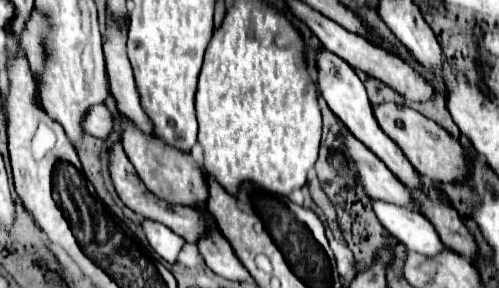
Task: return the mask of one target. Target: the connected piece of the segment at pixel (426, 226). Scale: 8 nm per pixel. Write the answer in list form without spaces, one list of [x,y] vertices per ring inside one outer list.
[[[381,201],[371,203],[375,215],[381,219],[381,225],[399,241],[403,241],[409,251],[435,257],[447,249],[435,227],[423,215],[405,211],[393,203],[381,203]]]

